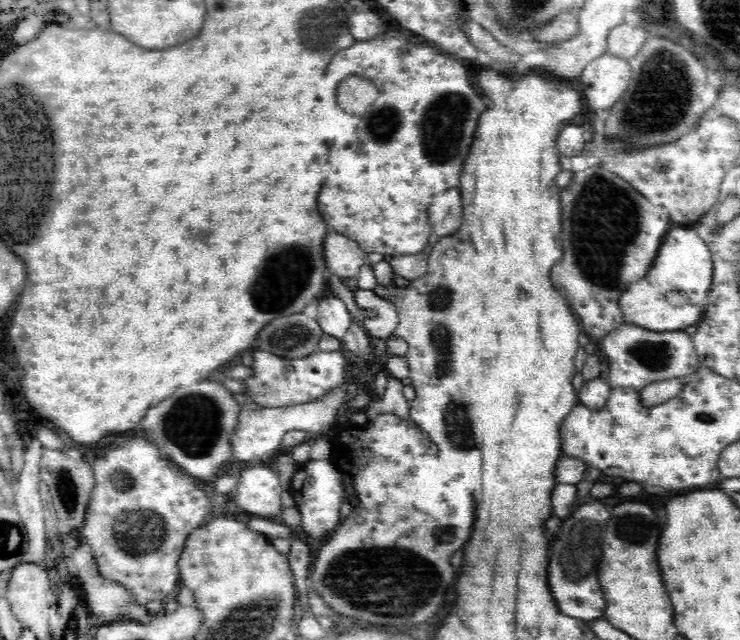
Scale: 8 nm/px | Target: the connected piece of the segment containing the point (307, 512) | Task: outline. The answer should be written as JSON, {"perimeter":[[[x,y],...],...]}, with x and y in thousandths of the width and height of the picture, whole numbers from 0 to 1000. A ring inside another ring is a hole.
{"perimeter":[[[416,719],[396,734],[389,766],[397,778],[399,791],[405,798],[408,827],[424,841],[432,842],[435,838],[443,838],[451,825],[461,819],[459,791],[462,791],[464,761],[455,742],[445,727],[434,719],[428,719],[427,723]]]}

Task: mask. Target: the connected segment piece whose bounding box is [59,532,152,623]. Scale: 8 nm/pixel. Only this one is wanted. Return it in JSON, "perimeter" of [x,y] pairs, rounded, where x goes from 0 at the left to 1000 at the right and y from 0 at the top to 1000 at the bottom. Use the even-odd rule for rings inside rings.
{"perimeter":[[[104,831],[84,833],[82,839],[84,863],[82,869],[86,875],[85,883],[91,888],[95,900],[100,903],[100,909],[108,913],[108,919],[114,922],[114,934],[116,934],[116,944],[122,947],[122,953],[138,969],[138,972],[154,972],[154,969],[181,969],[182,972],[197,973],[204,969],[204,961],[195,945],[186,945],[181,942],[178,936],[178,927],[170,920],[168,914],[149,905],[143,905],[135,898],[131,883],[122,884],[120,891],[105,889],[100,880],[97,880],[97,866],[103,863],[103,856],[108,856],[112,852],[111,842],[104,836]]]}

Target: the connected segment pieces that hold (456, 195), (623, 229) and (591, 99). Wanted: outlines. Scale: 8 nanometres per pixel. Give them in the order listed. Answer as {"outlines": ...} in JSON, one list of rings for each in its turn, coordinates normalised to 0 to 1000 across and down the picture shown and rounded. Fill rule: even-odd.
{"outlines":[[[[620,292],[603,295],[582,313],[578,338],[586,366],[592,370],[611,369],[626,344],[624,305]]],[[[812,261],[793,263],[774,272],[770,286],[755,300],[758,316],[759,409],[749,416],[749,450],[765,463],[770,481],[786,500],[786,520],[811,528],[843,506],[835,469],[853,444],[868,439],[878,423],[884,405],[895,388],[897,369],[914,352],[903,330],[892,319],[884,322],[854,288],[839,275]]],[[[822,81],[808,88],[786,109],[784,138],[797,169],[805,173],[824,170],[849,141],[853,103],[846,92]]]]}

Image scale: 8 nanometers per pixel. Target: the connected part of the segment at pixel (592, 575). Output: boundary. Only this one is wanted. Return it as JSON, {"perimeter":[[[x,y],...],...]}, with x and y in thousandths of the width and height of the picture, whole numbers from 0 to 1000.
{"perimeter":[[[807,780],[789,786],[759,816],[757,834],[746,850],[749,863],[743,863],[743,925],[765,963],[799,970],[816,966],[819,936],[808,906],[808,886],[822,809],[822,794]]]}

